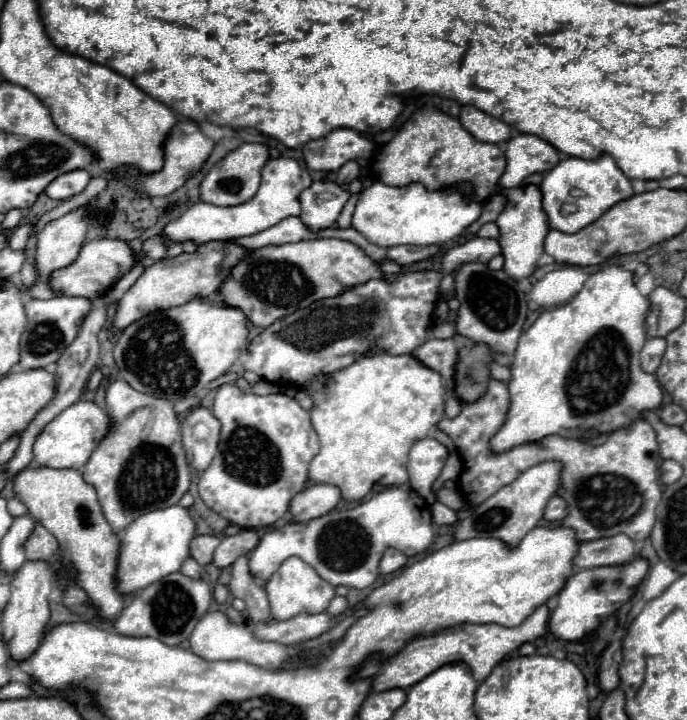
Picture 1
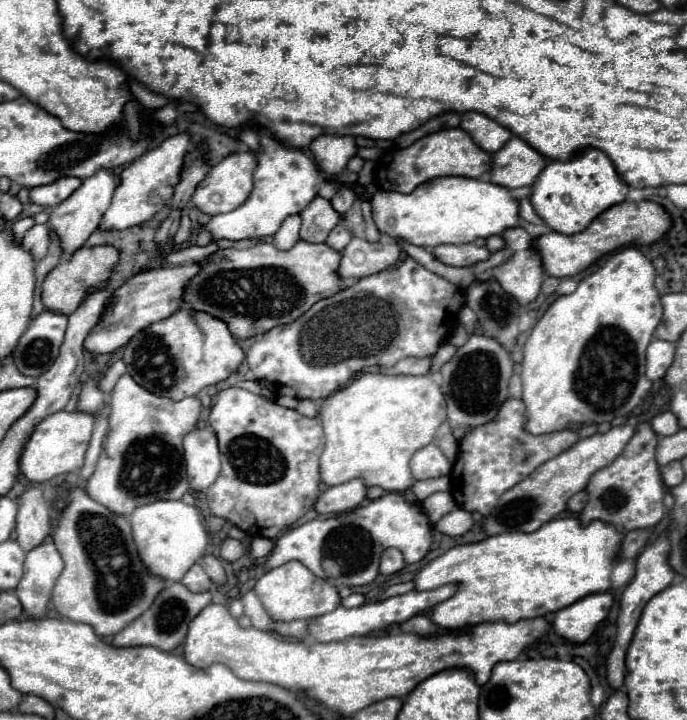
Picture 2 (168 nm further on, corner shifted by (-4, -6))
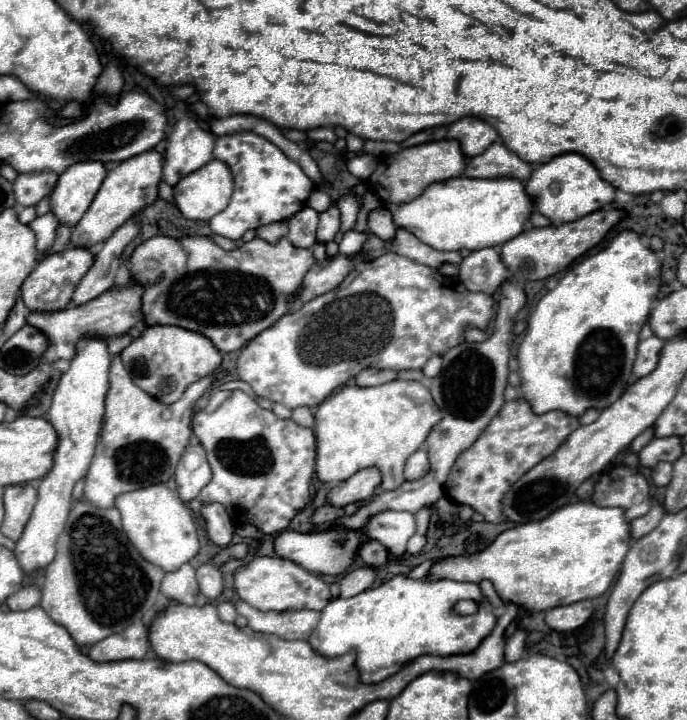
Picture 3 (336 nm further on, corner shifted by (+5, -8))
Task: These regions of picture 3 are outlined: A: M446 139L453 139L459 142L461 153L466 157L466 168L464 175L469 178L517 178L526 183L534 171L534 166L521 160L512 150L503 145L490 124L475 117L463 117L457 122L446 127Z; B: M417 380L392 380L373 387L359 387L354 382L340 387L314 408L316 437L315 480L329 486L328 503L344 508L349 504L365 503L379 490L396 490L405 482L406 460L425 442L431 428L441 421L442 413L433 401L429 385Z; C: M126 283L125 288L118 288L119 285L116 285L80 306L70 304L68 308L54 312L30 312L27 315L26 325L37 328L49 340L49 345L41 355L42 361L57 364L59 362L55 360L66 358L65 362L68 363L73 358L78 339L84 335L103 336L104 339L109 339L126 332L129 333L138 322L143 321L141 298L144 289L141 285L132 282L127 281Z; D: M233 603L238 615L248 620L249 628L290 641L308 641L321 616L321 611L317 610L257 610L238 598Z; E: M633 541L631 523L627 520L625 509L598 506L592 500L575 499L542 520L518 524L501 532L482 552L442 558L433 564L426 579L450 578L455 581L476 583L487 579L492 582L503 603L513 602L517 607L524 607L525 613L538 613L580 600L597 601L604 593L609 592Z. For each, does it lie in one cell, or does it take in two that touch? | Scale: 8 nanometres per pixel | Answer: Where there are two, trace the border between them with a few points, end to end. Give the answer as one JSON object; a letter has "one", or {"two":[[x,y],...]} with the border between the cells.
{"A":{"two":[[499,140],[493,141],[483,151],[466,159]]},"B":{"two":[[331,485],[348,478],[358,469],[374,466],[381,475],[380,489]]},"C":"one","D":"one","E":"one"}

